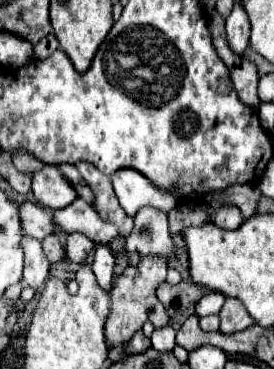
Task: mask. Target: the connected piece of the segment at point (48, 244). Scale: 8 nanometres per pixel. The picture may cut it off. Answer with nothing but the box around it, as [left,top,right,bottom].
[41,235,65,263]

